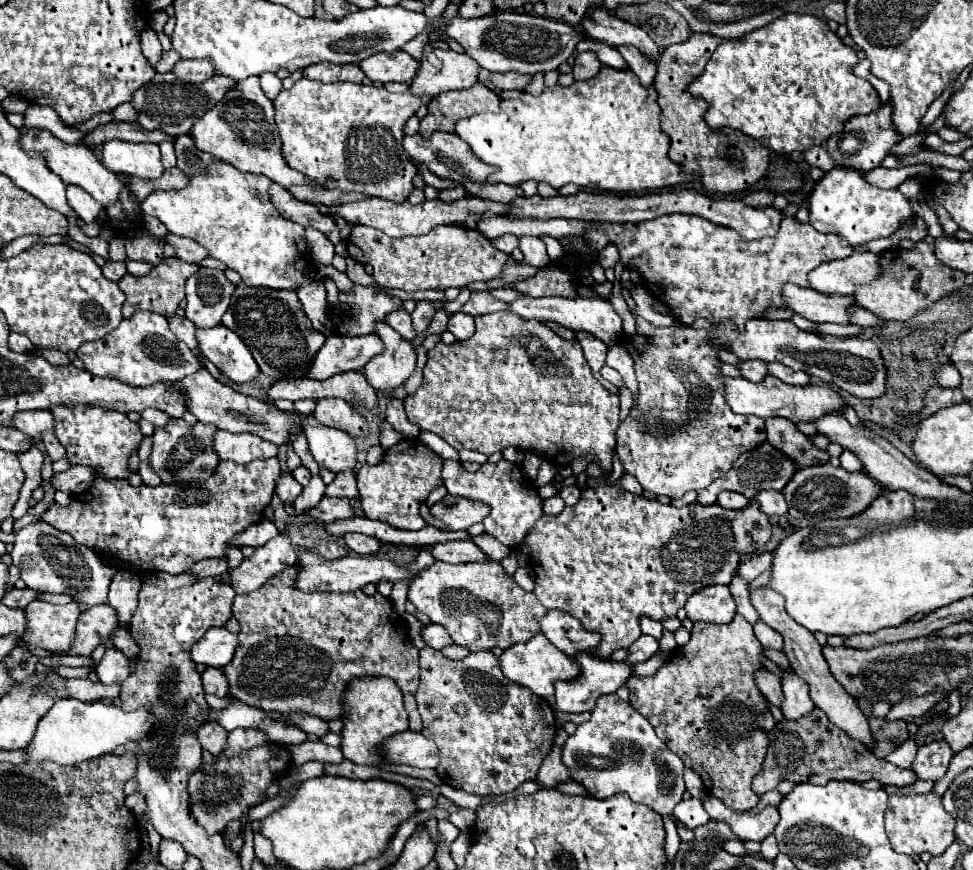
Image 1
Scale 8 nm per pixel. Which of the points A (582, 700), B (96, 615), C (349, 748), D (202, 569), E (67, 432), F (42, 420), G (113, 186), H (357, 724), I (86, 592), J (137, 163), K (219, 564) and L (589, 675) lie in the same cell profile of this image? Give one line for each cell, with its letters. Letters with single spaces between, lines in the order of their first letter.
A L
B
C H
D K
E
F
G
I
J

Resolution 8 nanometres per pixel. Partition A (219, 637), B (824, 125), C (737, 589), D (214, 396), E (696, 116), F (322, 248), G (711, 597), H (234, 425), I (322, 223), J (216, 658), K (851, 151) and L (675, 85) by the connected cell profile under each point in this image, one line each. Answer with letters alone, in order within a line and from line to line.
A J
B
C
D H
E L
F
G
I
K

